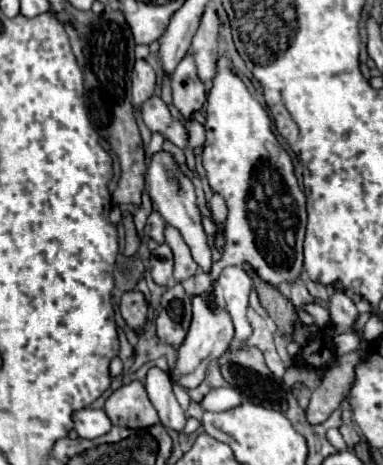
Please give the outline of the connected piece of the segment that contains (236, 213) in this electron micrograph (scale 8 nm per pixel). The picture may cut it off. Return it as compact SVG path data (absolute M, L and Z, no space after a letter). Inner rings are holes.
M219 56L217 60L217 74L207 94L205 128L195 119L185 120L173 104L169 110L188 130L189 146L184 150L187 166L195 170L193 150L203 145L201 158L209 186L223 196L227 206L225 254L219 261L213 261L209 274L197 270L191 296L207 292L225 267L241 266L241 262L251 264L253 270L273 286L297 280L303 272L305 194L295 178L291 156L271 130L269 114L233 72L231 60L227 56Z

